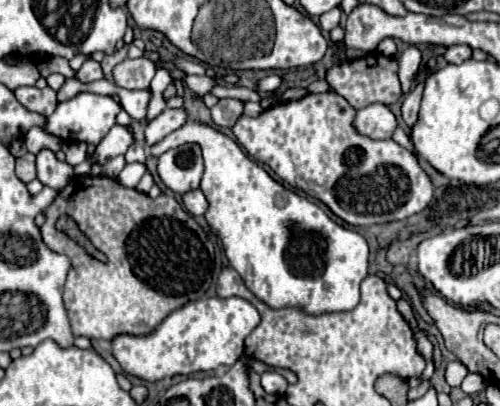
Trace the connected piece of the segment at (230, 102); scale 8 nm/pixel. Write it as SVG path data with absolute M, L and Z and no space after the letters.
M220 99L212 109L210 109L210 115L212 115L212 121L218 125L218 127L232 127L238 117L242 115L242 103L236 101L236 99Z

